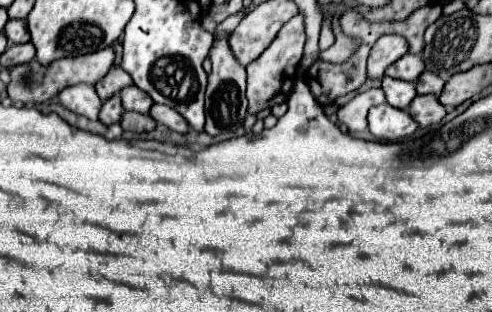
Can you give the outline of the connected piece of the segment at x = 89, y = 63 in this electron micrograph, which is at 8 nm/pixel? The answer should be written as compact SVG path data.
M111 47L103 49L103 51L95 51L91 55L83 55L83 57L66 57L61 58L55 63L51 63L51 67L41 67L39 61L31 61L27 65L17 65L11 69L11 83L7 85L9 97L15 105L37 105L43 103L47 99L53 99L61 89L69 87L69 85L77 85L77 83L97 83L113 65L115 53Z

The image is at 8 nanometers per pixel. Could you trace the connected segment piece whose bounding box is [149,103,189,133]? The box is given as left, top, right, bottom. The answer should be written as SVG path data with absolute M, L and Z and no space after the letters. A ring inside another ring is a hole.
M155 103L155 105L151 107L149 115L151 115L157 123L163 123L165 127L169 127L169 129L173 129L173 131L179 131L179 133L187 133L187 131L189 131L187 121L185 121L175 109L171 109L171 107L167 107L167 105L157 105L157 103Z

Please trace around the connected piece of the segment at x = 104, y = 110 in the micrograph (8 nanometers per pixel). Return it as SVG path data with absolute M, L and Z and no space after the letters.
M113 95L111 99L107 99L99 111L99 121L105 123L105 125L111 125L111 123L117 123L121 119L121 113L123 113L123 107L121 107L121 99L119 95Z

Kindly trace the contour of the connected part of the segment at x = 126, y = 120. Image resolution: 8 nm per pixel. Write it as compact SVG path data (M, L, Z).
M125 111L125 113L123 113L123 119L121 119L123 131L133 131L133 133L153 131L155 125L157 125L157 123L155 123L149 115L143 115L143 113L131 113L131 111Z

